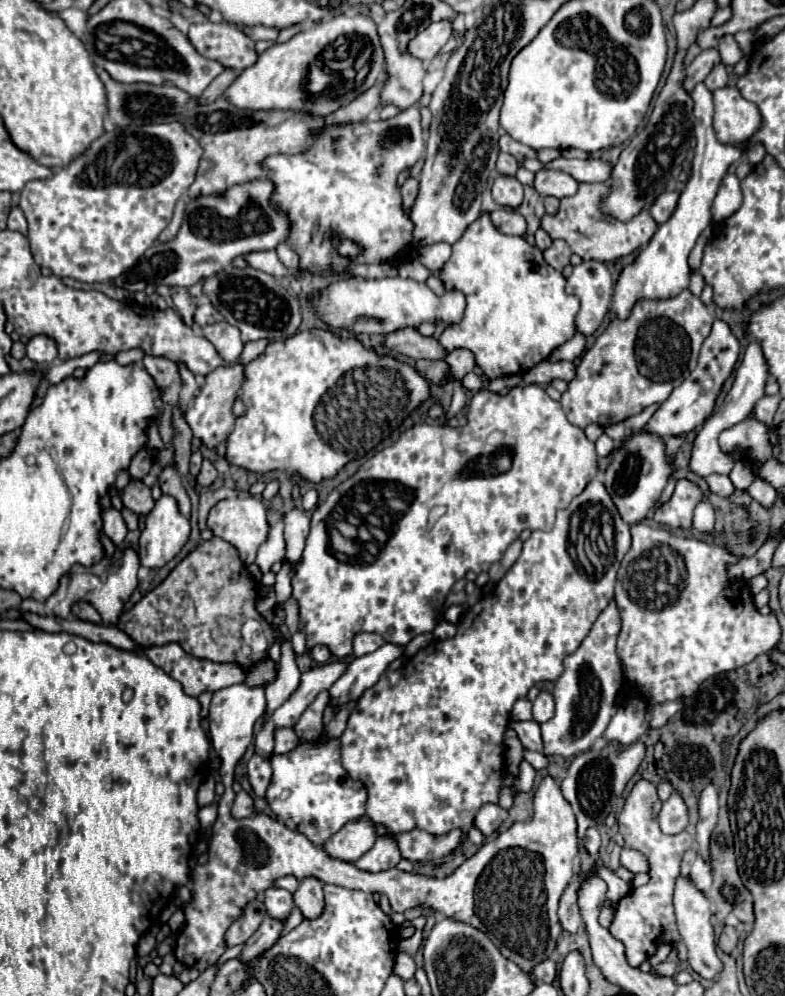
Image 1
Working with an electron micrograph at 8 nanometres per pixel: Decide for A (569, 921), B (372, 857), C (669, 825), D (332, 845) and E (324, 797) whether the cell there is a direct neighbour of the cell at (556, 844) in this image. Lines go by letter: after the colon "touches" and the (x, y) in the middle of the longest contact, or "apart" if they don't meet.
A: touches (559, 902)
B: touches (372, 872)
C: apart
D: touches (336, 858)
E: touches (295, 830)

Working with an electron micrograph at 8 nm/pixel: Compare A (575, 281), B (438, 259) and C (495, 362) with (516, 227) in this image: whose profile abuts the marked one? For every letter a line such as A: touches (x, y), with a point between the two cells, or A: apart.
A: apart
B: apart
C: touches (499, 230)

